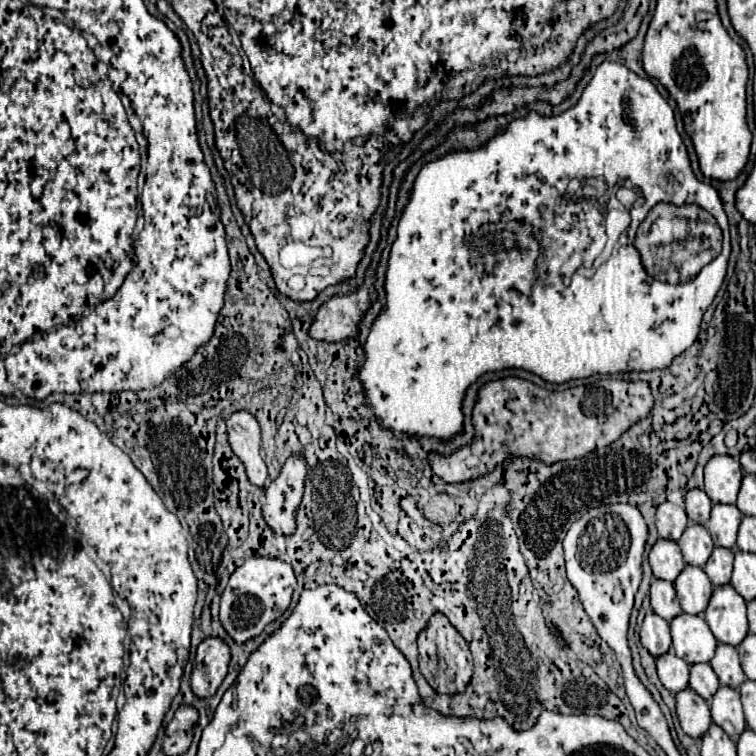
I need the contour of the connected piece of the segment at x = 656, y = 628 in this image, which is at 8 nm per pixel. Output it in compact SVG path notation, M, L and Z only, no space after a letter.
M647 614L641 628L641 644L647 648L647 652L657 658L671 650L671 632L669 624L659 618L657 614Z

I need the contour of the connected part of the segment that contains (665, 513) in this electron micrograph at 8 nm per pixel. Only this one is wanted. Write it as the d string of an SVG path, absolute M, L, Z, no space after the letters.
M663 502L657 508L657 532L663 540L677 542L685 532L687 524L689 524L689 518L685 514L685 508L675 506L671 502Z

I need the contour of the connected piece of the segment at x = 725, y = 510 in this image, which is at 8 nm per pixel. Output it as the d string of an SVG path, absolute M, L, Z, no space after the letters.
M715 504L711 510L711 520L707 524L707 530L719 548L735 548L737 542L737 530L741 524L741 512L735 506L723 506Z

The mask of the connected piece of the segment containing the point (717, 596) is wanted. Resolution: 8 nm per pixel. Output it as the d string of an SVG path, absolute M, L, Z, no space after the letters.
M731 584L713 588L713 596L707 610L703 612L703 618L719 644L739 646L747 636L745 600Z

